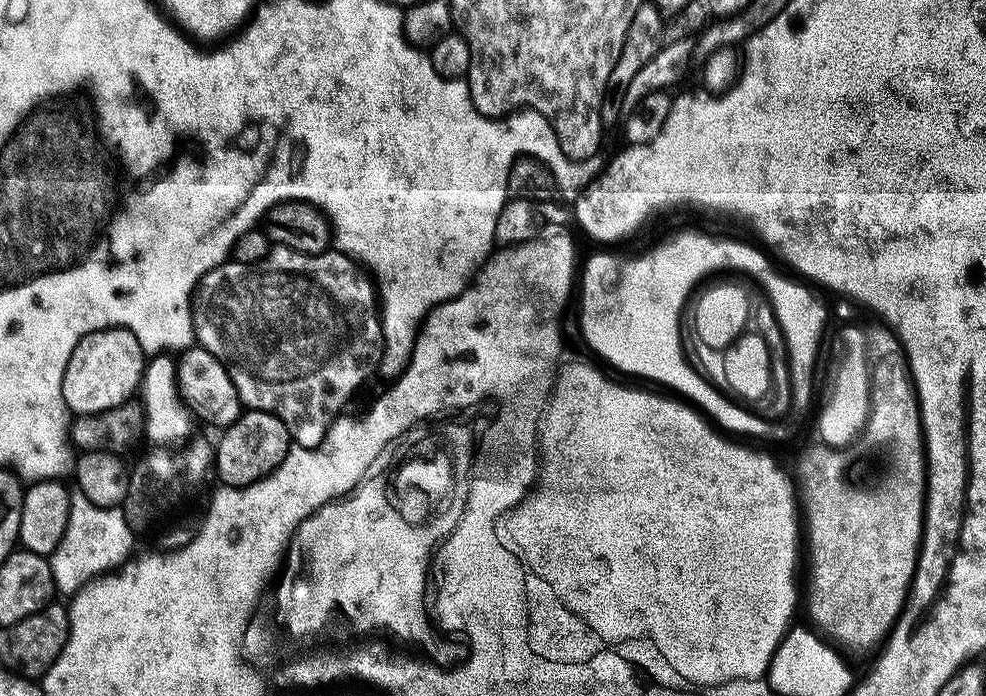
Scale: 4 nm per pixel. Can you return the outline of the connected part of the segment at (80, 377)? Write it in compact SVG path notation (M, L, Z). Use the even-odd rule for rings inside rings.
M103 328L94 334L86 334L86 338L78 342L74 354L70 354L70 362L62 378L62 398L69 413L89 416L127 404L141 387L145 367L144 351L131 329Z

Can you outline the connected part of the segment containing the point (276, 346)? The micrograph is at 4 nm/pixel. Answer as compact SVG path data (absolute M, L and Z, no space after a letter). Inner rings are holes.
M283 246L269 247L267 254L253 264L237 264L225 262L214 270L207 272L192 297L192 325L196 331L195 343L205 348L218 362L224 364L230 374L230 382L234 382L234 390L238 390L238 398L245 409L253 412L269 412L277 416L292 435L295 447L316 448L326 438L328 428L336 421L336 417L345 411L348 399L367 382L377 375L382 354L384 353L384 335L380 325L378 311L378 293L373 281L366 275L365 269L351 260L344 253L329 250L322 254L302 254L298 250L290 250Z

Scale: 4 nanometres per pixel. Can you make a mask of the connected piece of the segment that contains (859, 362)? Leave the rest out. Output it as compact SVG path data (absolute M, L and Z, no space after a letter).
M844 326L837 330L828 352L830 386L820 408L818 434L827 447L844 448L865 429L870 408L872 368L868 366L868 342L858 326Z

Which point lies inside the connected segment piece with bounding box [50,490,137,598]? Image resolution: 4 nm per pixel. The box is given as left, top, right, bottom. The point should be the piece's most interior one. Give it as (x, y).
(97, 539)

